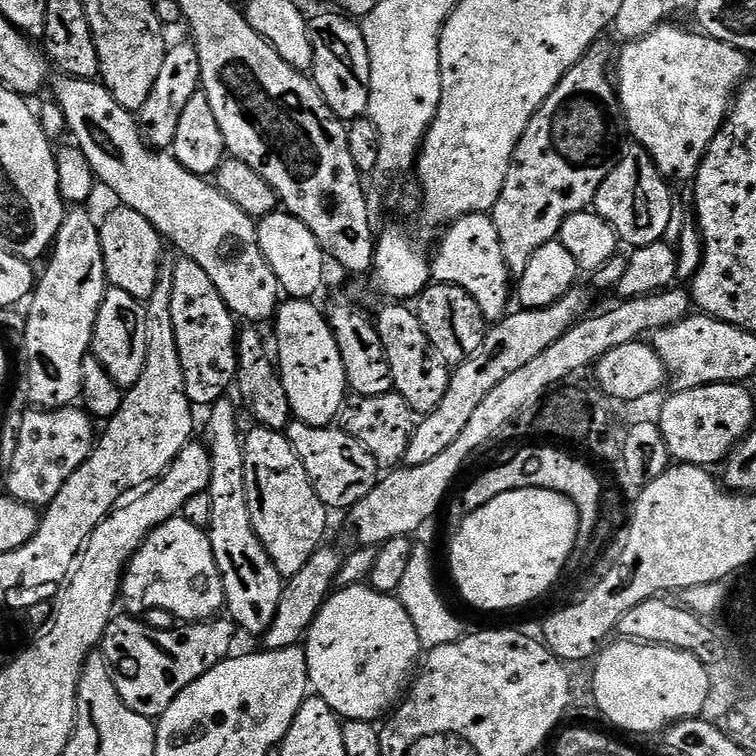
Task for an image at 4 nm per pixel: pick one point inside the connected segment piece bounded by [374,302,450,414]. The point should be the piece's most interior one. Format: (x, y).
(418, 374)

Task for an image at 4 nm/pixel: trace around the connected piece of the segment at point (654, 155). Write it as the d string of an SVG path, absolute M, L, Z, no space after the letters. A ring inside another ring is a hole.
M664 22L640 40L627 41L614 64L614 83L627 135L646 149L665 180L680 184L695 181L706 150L728 119L733 99L752 68L749 53L696 32Z

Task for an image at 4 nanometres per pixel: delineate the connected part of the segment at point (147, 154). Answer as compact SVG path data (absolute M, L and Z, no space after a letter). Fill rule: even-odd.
M60 78L56 84L54 100L65 115L67 131L76 139L73 140L75 147L86 154L86 162L90 162L97 181L103 187L105 184L120 199L117 201L123 207L138 210L138 214L142 214L146 222L154 225L171 247L173 244L180 251L181 257L198 262L198 266L202 266L202 270L210 274L210 282L214 282L218 294L222 294L233 316L244 322L271 321L282 303L282 293L278 278L274 270L270 270L260 249L256 233L257 221L238 210L238 206L234 206L234 202L230 202L230 198L226 198L226 194L222 194L215 183L186 170L186 166L182 166L167 151L149 148L140 137L137 117L118 106L118 102L108 93L103 83L96 80Z

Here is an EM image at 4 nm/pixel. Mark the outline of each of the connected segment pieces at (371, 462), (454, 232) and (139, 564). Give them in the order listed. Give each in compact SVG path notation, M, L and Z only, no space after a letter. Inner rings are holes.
M293 419L286 429L286 435L294 454L302 458L302 466L310 477L310 486L314 486L314 494L318 494L318 498L330 510L350 510L358 502L362 502L362 498L366 498L366 494L374 490L382 475L382 469L370 454L370 450L366 450L362 442L354 442L354 438L350 438L350 434L346 434L343 427L315 428L306 422Z
M484 214L464 216L445 232L448 233L441 238L440 249L436 256L434 252L430 260L431 279L437 284L453 284L466 290L466 294L478 302L485 321L504 319L510 308L508 295L511 292L513 295L514 284L506 266L506 258L502 258L502 242L498 238L498 230L491 219Z
M183 515L166 521L158 526L142 542L142 546L133 554L128 569L124 572L122 585L122 604L129 613L144 614L147 608L157 608L160 612L169 612L177 616L180 622L203 622L213 619L216 612L225 607L224 583L220 577L218 566L214 562L214 550L210 546L210 538L205 529L192 525L184 520Z

